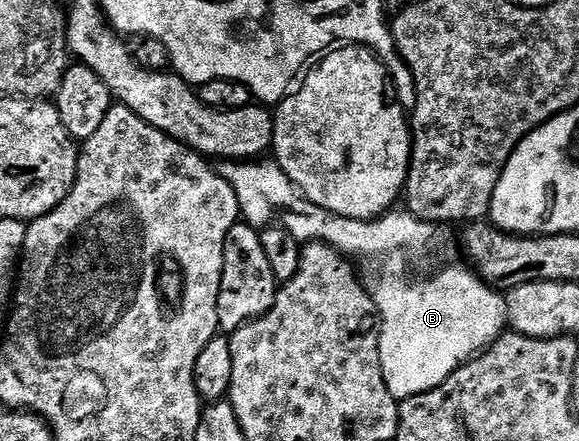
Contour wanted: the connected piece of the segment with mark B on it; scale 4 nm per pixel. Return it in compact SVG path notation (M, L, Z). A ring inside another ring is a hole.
M227 161L222 164L221 174L237 195L240 216L252 227L262 229L272 226L278 220L275 218L283 215L281 225L300 245L312 240L327 243L336 247L340 255L359 261L358 268L377 312L381 373L396 401L437 389L457 368L475 358L480 351L487 350L503 334L507 322L504 296L492 284L480 279L470 266L447 263L443 268L438 267L439 259L435 255L443 251L443 235L436 224L427 223L403 209L392 210L378 219L350 219L329 213L329 209L321 209L304 199L278 163L263 162L267 161Z

